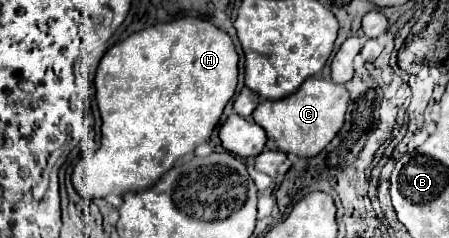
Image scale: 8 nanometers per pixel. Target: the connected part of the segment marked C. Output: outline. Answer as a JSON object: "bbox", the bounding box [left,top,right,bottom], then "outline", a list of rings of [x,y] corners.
{"bbox":[253,78,349,158],"outline":[[[309,78],[297,92],[281,100],[261,100],[253,112],[253,120],[267,132],[267,148],[301,158],[317,156],[337,136],[345,122],[349,90],[325,78]]]}

